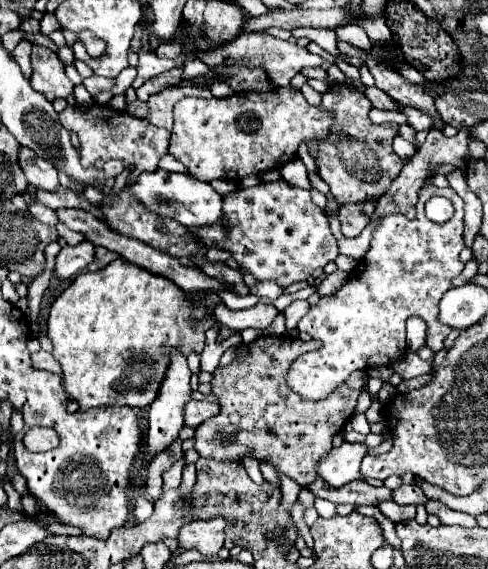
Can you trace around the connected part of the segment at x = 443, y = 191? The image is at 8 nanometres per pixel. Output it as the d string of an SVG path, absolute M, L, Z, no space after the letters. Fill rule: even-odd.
M425 182L419 190L417 200L417 218L409 220L403 214L389 214L381 220L377 230L373 232L371 248L365 254L365 258L357 264L357 268L351 272L347 284L341 286L331 296L323 296L311 310L299 320L297 328L309 332L312 338L319 340L323 346L305 353L293 362L287 382L291 390L301 394L309 400L325 398L333 388L337 388L351 372L355 370L369 370L375 366L391 366L405 354L405 320L409 316L421 316L427 324L427 346L437 354L443 350L443 340L451 332L449 326L443 326L439 322L439 302L443 294L451 288L451 280L461 274L463 262L459 260L459 252L465 246L463 242L463 200L453 188L437 188L431 182ZM431 196L447 196L453 202L455 214L445 224L435 224L427 220L423 206Z

